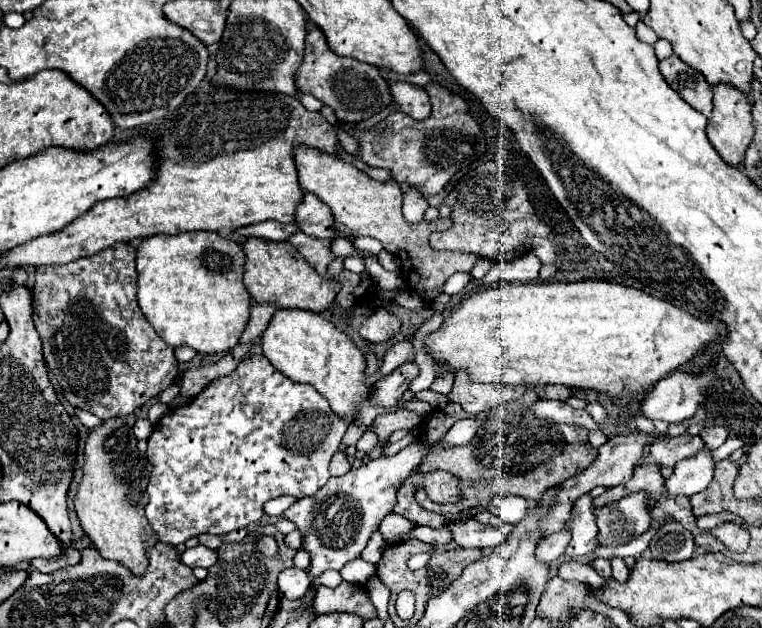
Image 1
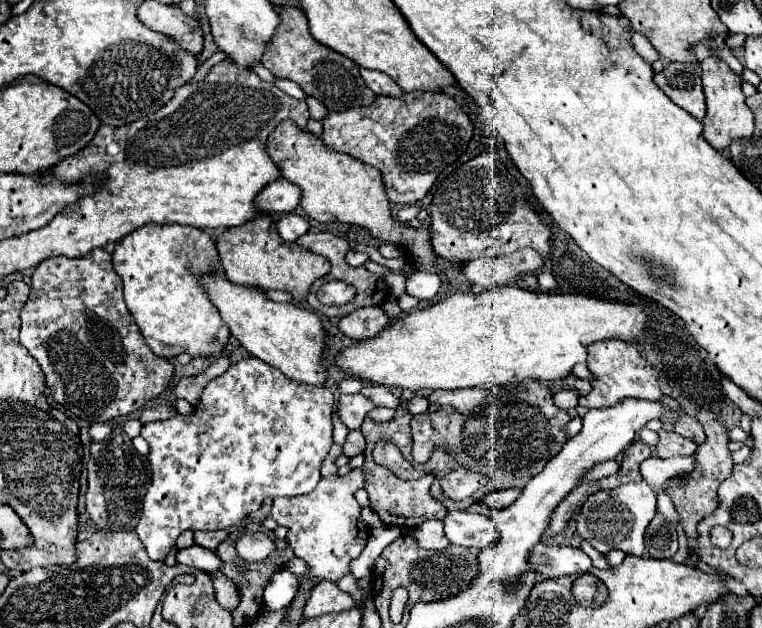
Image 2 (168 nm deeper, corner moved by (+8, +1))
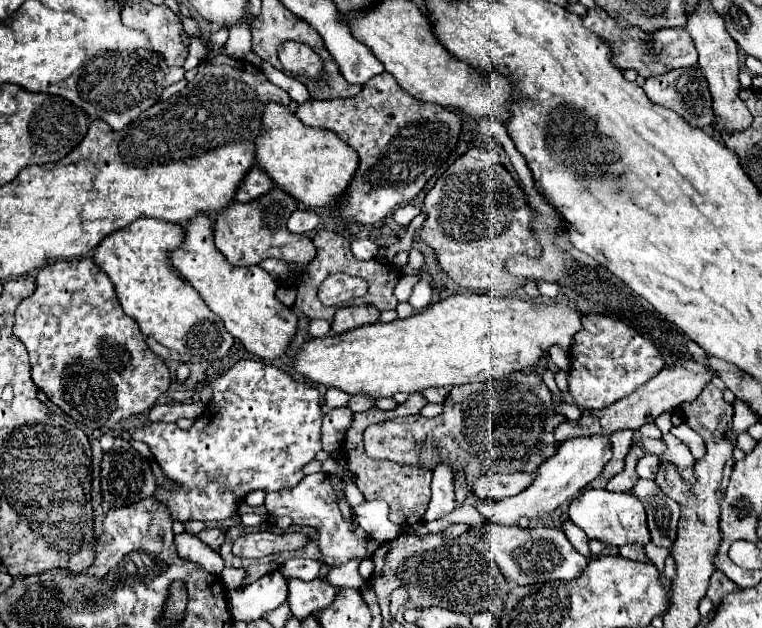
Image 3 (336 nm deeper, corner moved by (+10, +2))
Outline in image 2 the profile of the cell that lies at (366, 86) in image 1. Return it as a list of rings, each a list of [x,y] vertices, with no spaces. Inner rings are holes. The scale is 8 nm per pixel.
[[[278,5],[278,13],[280,13],[280,27],[276,29],[276,35],[272,35],[272,39],[268,41],[264,55],[262,55],[262,65],[272,75],[296,81],[306,95],[316,97],[320,103],[324,103],[328,111],[344,111],[356,105],[372,103],[376,95],[362,81],[358,73],[360,67],[348,57],[318,43],[310,35],[308,19],[298,7]]]

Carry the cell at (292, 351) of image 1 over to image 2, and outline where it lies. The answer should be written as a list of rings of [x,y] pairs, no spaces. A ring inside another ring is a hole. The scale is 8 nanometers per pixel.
[[[222,271],[202,275],[200,283],[202,289],[208,293],[210,301],[216,305],[230,333],[252,357],[258,357],[264,363],[280,369],[286,377],[298,383],[322,385],[326,381],[328,375],[322,367],[324,329],[314,311],[302,309],[294,303],[276,303],[266,297],[264,289],[234,285],[226,279]]]

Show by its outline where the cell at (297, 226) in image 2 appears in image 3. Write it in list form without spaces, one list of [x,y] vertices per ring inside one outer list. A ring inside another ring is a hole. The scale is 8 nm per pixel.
[[[296,210],[288,218],[288,230],[292,234],[310,234],[318,226],[318,214],[312,210]]]

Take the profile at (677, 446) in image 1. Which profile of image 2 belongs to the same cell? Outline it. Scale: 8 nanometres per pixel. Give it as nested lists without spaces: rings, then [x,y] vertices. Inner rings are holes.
[[[660,429],[658,435],[660,435],[660,443],[656,445],[656,455],[662,457],[662,459],[676,457],[676,455],[694,455],[694,451],[696,451],[694,441],[690,441],[686,437],[680,437],[674,431]]]

